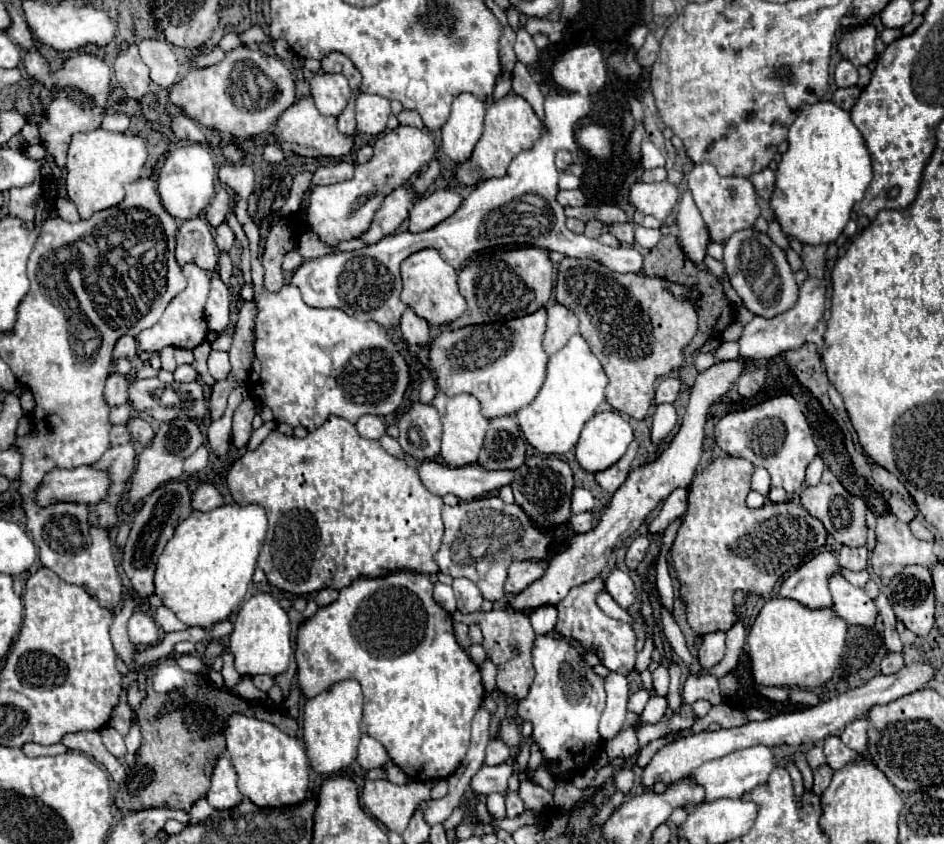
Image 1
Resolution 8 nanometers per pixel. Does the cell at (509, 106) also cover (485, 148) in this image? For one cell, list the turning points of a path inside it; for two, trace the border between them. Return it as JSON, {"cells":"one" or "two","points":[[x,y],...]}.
{"cells":"one","points":[[499,129]]}

